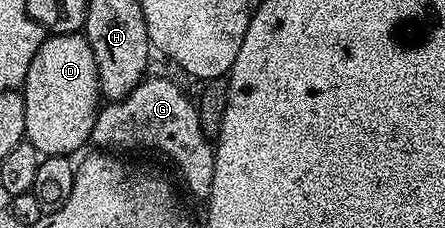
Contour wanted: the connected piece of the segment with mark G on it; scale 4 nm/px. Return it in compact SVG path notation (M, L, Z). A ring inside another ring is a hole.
M146 75L127 98L106 103L98 111L92 143L101 148L154 148L181 171L186 186L195 195L208 197L215 172L214 141L206 136L191 96L189 100L188 94L175 81L153 75Z

